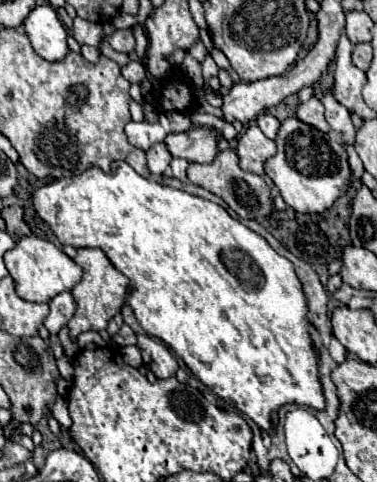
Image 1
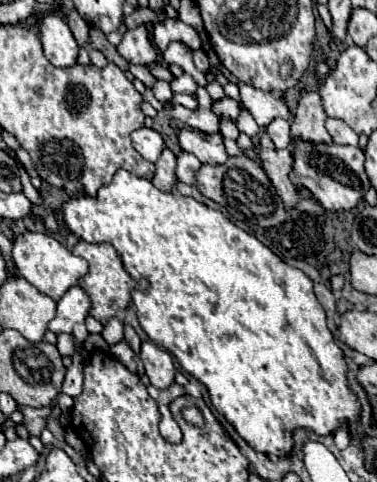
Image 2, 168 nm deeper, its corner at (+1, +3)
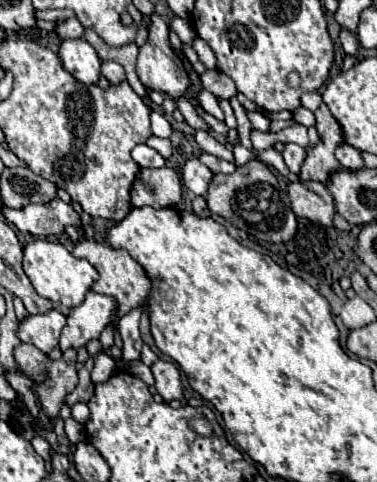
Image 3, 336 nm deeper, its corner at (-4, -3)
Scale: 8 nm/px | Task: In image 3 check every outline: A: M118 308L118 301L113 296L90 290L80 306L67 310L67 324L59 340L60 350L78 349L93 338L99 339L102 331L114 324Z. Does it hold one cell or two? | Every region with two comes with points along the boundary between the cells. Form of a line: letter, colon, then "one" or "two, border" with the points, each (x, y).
A: one

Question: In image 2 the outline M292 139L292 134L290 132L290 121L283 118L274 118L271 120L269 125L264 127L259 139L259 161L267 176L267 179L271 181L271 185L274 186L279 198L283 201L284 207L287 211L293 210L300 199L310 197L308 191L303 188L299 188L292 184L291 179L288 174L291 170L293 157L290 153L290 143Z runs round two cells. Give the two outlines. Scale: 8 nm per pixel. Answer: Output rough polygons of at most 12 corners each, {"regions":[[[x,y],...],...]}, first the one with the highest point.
{"regions":[[[274,118],[263,132],[276,148],[288,149],[290,121]],[[262,132],[258,156],[287,211],[308,191],[292,184],[289,148]]]}

